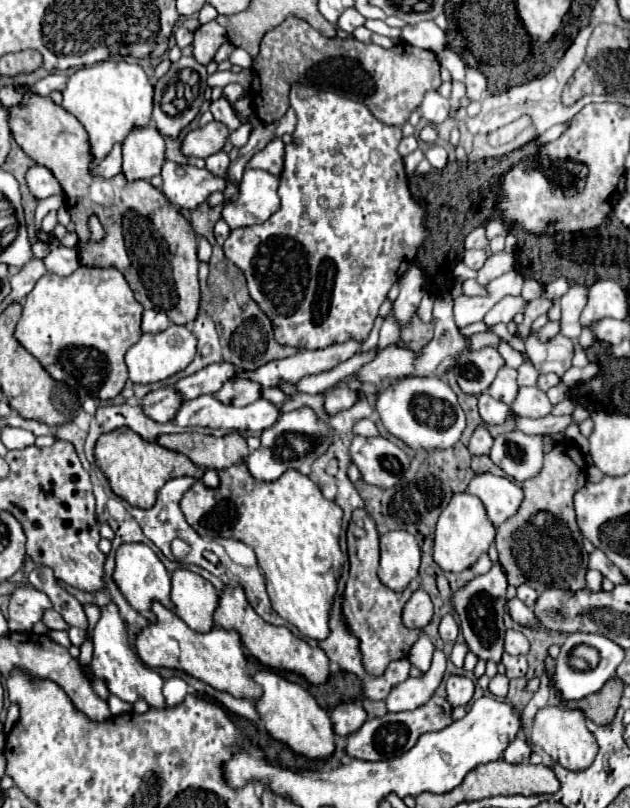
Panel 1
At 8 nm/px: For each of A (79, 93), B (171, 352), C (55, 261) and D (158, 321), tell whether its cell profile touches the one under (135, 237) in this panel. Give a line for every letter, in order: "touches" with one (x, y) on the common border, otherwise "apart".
A: touches (82, 126)
B: touches (180, 324)
C: touches (78, 255)
D: touches (160, 312)

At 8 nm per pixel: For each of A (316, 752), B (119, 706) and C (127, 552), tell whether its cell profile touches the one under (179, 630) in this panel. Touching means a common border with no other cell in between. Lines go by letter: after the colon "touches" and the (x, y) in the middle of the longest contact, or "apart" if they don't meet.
A: touches (258, 686)
B: apart
C: touches (161, 603)

